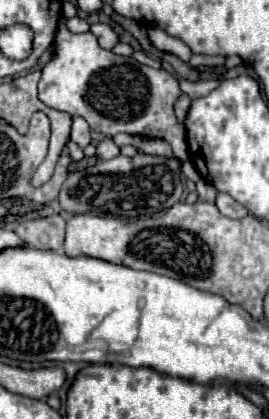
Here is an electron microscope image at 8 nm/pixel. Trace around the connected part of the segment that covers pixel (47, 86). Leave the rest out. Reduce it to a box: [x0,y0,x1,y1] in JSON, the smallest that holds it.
[38,16,188,160]

